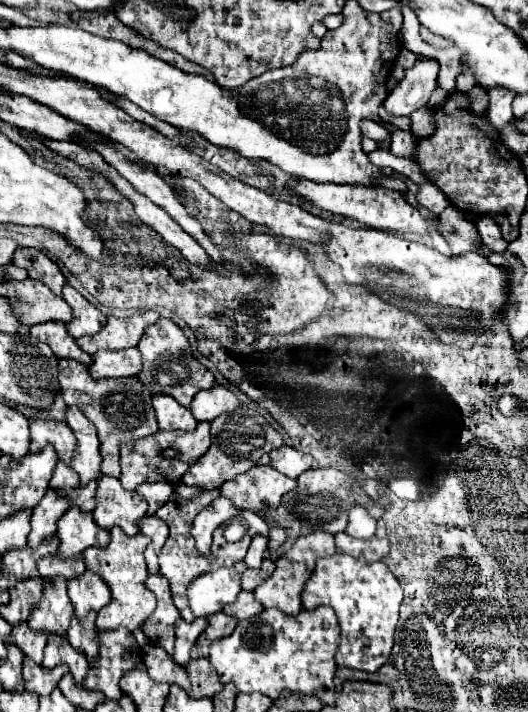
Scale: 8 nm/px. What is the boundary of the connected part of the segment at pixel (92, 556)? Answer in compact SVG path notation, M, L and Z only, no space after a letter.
M110 529L110 543L104 549L84 549L84 565L88 571L100 575L104 583L112 591L112 601L108 607L100 609L98 613L98 629L118 629L126 627L128 631L138 629L156 609L156 597L152 591L144 587L144 581L148 577L146 561L144 561L144 549L148 545L148 539L144 535L128 537L122 529Z

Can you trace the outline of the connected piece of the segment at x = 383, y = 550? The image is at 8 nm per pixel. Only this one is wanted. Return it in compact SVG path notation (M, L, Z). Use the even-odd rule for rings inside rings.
M380 519L376 535L370 539L354 539L348 533L336 533L336 547L342 553L364 557L366 561L380 561L388 553L388 537L386 537L386 525Z

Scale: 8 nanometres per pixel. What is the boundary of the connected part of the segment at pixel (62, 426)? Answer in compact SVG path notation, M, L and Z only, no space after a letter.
M32 419L30 439L32 439L30 453L40 453L46 445L52 445L58 453L58 459L64 461L66 465L72 465L78 441L66 423L48 421L48 419Z

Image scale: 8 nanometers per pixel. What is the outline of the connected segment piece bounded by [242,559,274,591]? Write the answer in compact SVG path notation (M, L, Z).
M264 559L264 563L258 569L246 569L242 573L242 589L254 591L272 571L274 571L274 561L272 559Z

